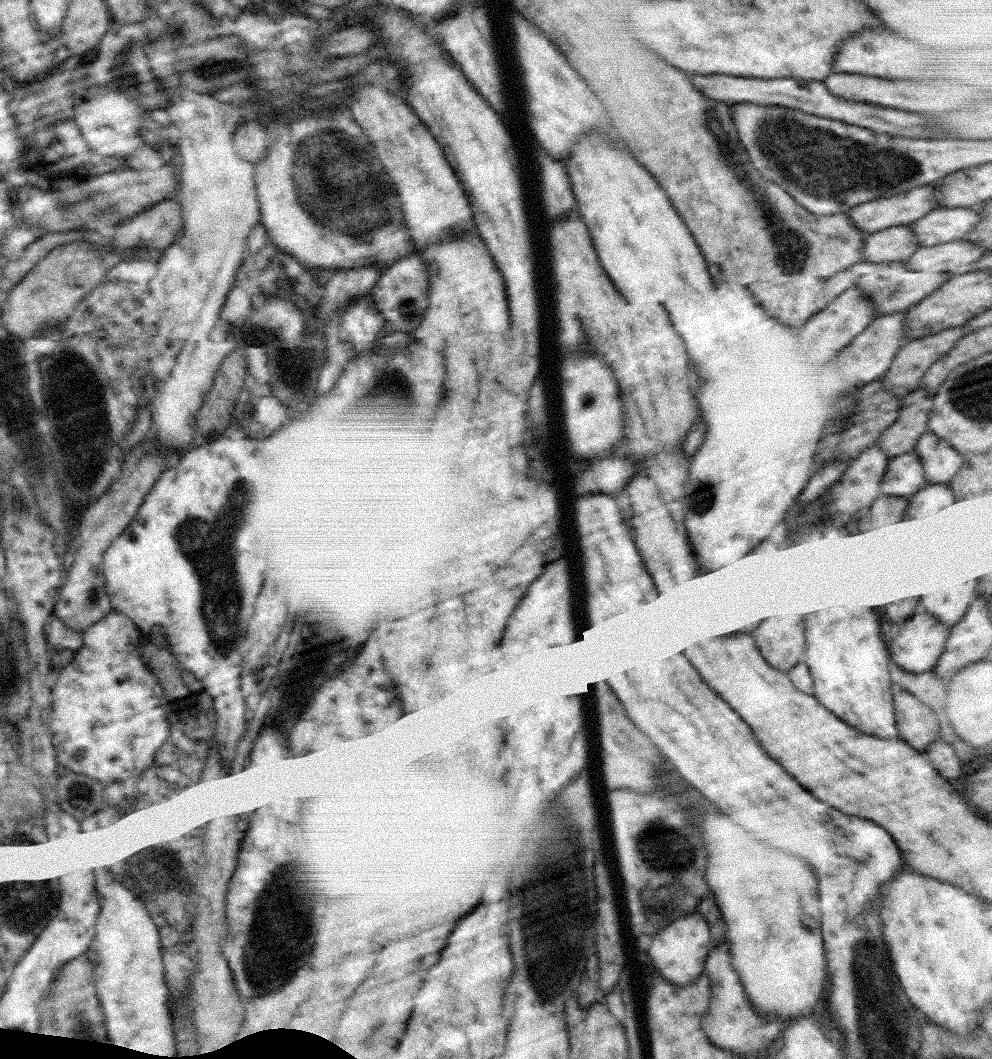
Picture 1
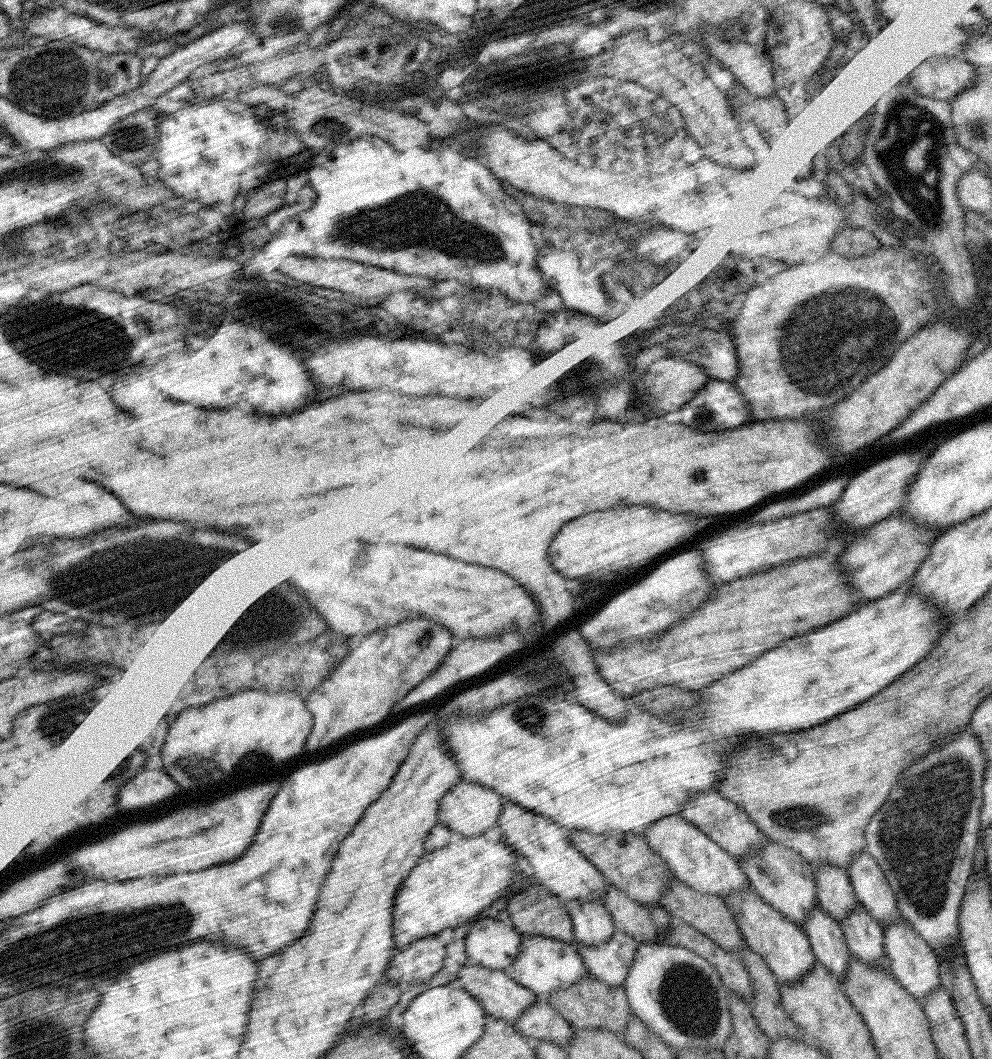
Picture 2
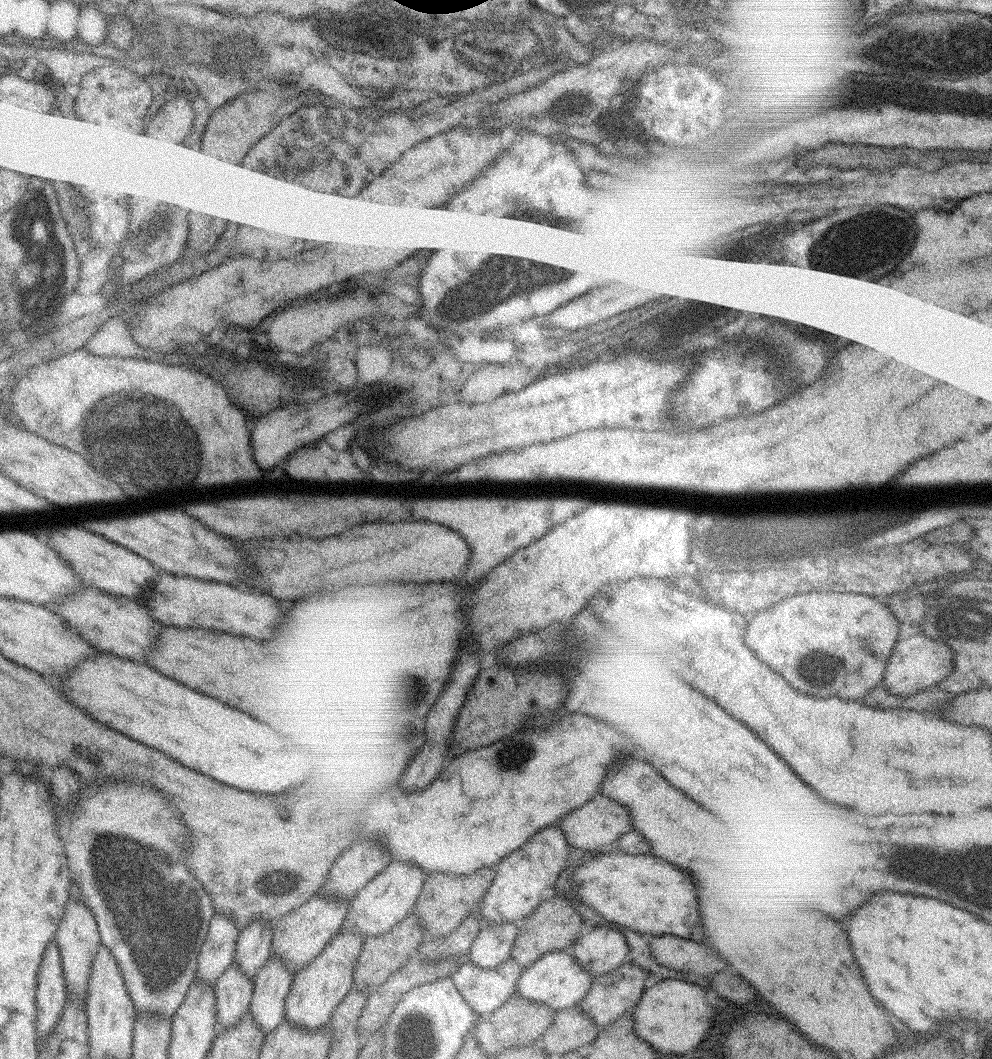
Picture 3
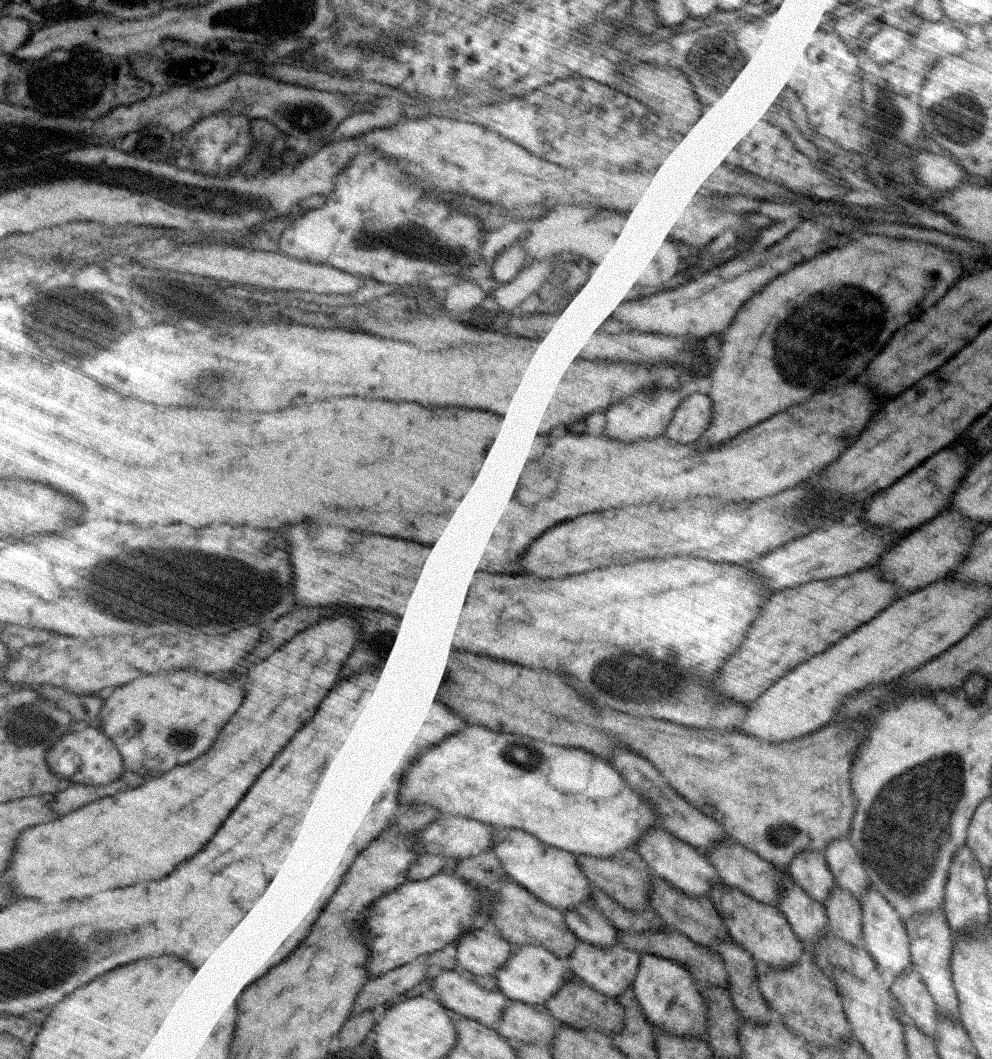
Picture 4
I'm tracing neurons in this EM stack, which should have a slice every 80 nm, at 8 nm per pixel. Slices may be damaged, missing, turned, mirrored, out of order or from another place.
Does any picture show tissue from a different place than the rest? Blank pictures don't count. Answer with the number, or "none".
none

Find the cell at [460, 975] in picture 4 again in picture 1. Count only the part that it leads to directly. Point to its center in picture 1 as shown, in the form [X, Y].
[970, 640]

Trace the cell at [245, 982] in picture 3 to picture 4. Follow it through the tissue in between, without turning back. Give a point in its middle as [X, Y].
[845, 914]

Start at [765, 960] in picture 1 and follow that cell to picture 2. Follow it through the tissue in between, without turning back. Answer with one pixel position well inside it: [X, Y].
[208, 813]

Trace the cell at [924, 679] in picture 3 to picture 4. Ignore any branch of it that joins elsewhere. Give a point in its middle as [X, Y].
[85, 756]

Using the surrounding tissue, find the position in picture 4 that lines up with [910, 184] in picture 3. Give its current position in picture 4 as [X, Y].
[13, 272]

